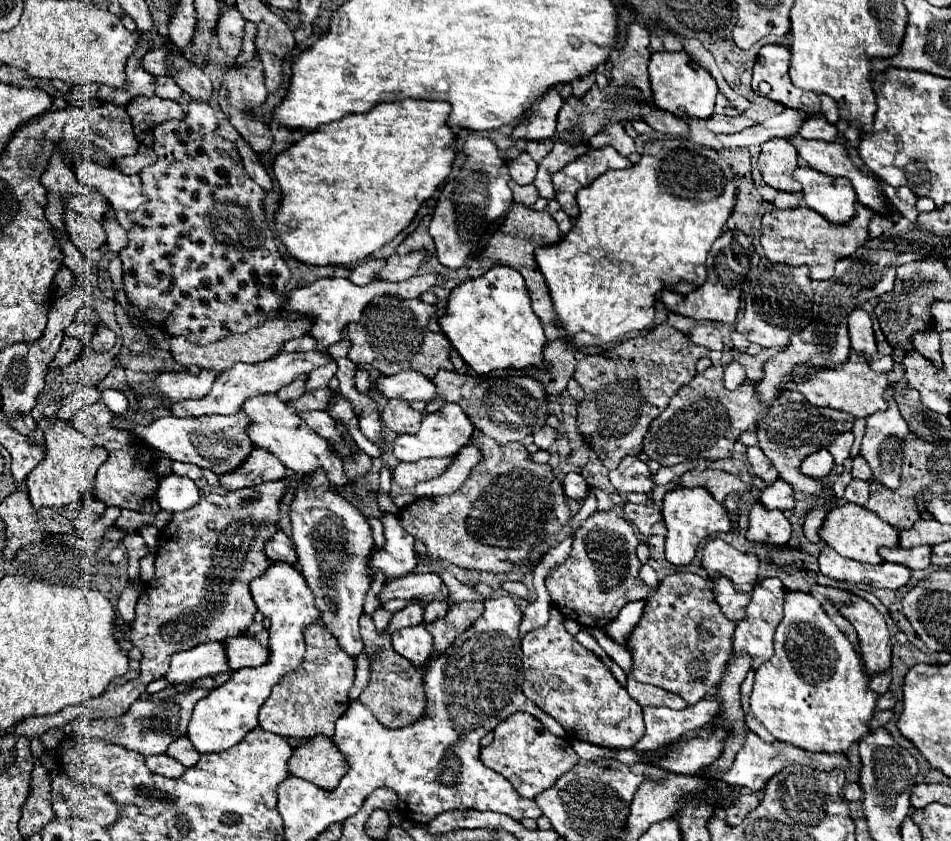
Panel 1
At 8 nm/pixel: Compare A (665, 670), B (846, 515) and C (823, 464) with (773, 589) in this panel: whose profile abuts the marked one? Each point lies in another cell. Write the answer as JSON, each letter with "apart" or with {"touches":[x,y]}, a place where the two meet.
{"A":{"touches":[733,637]},"B":"apart","C":"apart"}

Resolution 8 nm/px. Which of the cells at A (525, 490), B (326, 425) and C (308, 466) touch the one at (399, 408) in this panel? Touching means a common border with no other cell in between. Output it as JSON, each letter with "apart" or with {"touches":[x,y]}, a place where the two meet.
{"A":"apart","B":"apart","C":"apart"}

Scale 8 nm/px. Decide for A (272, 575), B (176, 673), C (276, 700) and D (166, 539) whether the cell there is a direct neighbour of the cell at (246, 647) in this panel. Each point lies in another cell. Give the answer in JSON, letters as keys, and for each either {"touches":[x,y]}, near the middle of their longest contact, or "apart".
{"A":{"touches":[257,665]},"B":{"touches":[226,656]},"C":"apart","D":{"touches":[233,636]}}

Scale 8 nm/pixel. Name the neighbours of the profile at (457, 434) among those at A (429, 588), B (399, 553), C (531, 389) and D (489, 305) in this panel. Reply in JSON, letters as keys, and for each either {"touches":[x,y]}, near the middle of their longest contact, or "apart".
{"A":"apart","B":"apart","C":{"touches":[459,406]},"D":"apart"}

